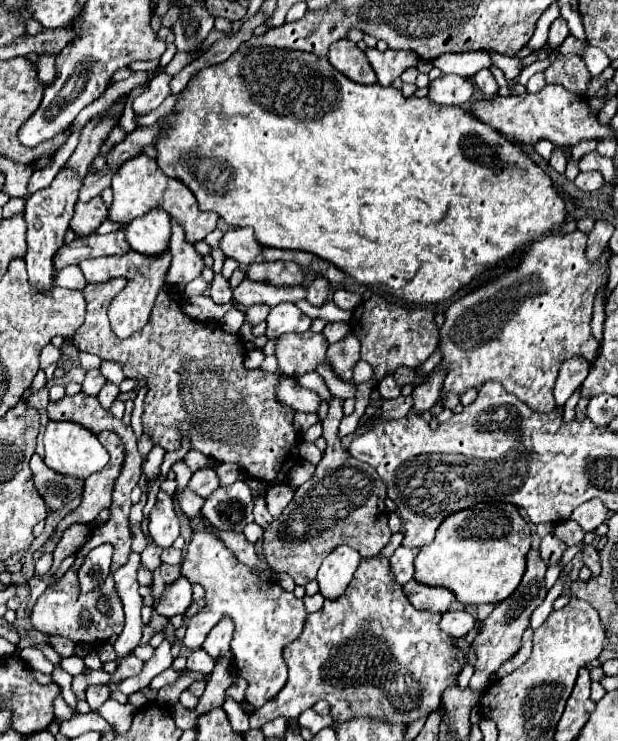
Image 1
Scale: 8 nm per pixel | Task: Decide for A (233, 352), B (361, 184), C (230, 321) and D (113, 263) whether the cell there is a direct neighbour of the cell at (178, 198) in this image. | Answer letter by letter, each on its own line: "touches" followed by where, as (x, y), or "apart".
A: apart
B: touches (187, 186)
C: apart
D: apart

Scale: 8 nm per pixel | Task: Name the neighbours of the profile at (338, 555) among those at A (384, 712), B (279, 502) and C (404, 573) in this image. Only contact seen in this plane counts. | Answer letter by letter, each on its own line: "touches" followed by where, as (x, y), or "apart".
A: touches (348, 582)
B: apart
C: apart

